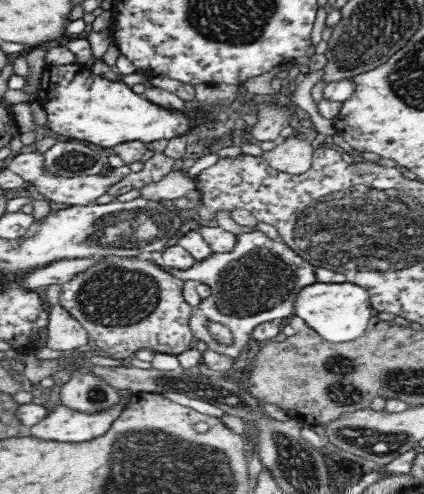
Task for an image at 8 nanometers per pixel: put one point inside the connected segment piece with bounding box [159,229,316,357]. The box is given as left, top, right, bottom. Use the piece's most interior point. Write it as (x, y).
(257, 281)

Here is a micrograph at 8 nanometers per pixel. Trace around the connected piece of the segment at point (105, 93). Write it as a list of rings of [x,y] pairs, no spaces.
[[[47,63],[41,75],[41,87],[37,100],[42,110],[46,112],[47,127],[54,132],[59,139],[75,140],[97,145],[98,148],[112,148],[118,143],[133,141],[150,142],[158,139],[170,140],[178,135],[184,136],[192,126],[194,115],[187,115],[184,110],[164,110],[161,106],[146,100],[143,95],[138,96],[126,83],[110,81],[96,76],[84,64],[50,64]]]

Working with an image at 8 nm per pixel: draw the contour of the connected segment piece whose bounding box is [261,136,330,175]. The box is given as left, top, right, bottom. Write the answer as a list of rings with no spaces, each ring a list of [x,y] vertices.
[[[286,137],[280,139],[272,150],[262,152],[262,157],[275,170],[287,174],[305,174],[312,166],[313,150],[317,143],[325,143],[329,137]]]

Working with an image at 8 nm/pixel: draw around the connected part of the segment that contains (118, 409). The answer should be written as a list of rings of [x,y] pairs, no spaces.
[[[121,399],[110,408],[92,412],[72,410],[61,403],[32,426],[32,434],[38,438],[60,442],[92,440],[109,430],[124,408],[125,404]]]

